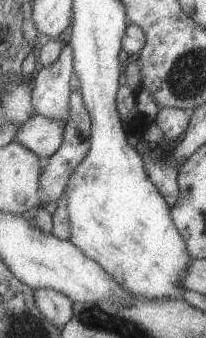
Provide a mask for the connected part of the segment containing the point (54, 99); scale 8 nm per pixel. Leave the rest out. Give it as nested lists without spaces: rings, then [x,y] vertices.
[[[71,43],[64,45],[61,54],[51,66],[43,67],[32,82],[32,103],[35,114],[43,115],[50,119],[63,121],[67,124],[70,117],[71,84],[69,80],[74,74],[74,50]]]

